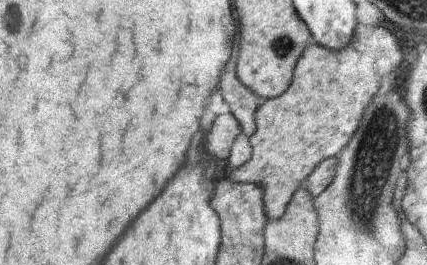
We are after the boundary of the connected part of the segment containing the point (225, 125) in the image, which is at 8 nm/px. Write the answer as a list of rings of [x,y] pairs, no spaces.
[[[231,112],[219,115],[215,118],[211,131],[207,134],[205,150],[215,158],[225,160],[229,156],[232,144],[241,132],[242,128]]]

